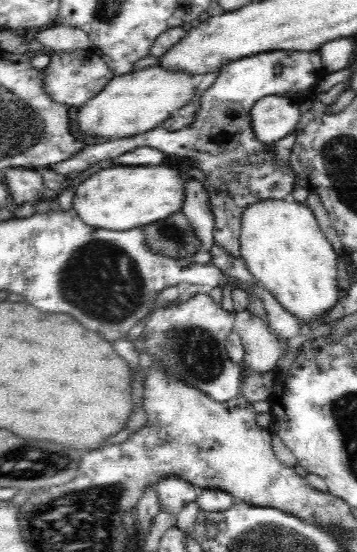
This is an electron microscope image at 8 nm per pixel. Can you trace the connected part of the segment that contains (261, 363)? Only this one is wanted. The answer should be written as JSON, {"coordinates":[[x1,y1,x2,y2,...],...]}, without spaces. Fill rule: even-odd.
{"coordinates":[[247,310,235,314,234,330,241,337,245,349,247,372,266,373,281,356,281,342,260,316]]}

